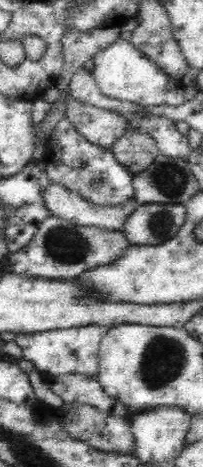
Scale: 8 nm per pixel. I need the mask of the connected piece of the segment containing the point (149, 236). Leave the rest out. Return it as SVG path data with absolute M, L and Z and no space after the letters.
M184 203L140 204L124 226L124 234L130 243L164 242L182 226L186 209Z

